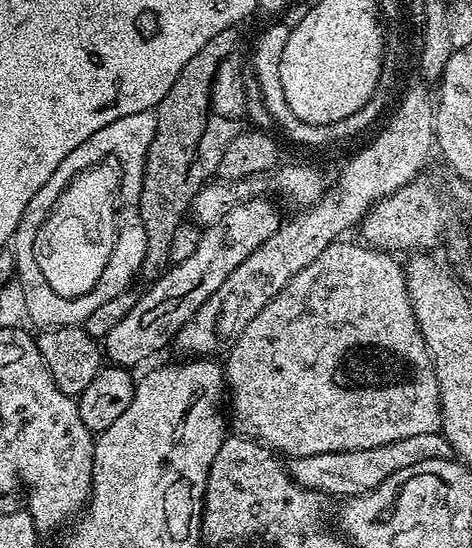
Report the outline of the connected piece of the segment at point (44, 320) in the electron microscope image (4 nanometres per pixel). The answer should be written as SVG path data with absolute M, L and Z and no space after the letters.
M32 203L26 206L20 226L17 230L16 245L18 244L18 268L16 274L19 284L24 290L25 299L27 301L30 317L35 327L39 329L52 329L54 327L68 327L83 325L87 315L85 313L77 314L76 308L98 308L101 304L106 304L109 300L114 300L120 294L125 293L136 274L137 276L143 271L144 261L140 259L140 250L124 250L124 236L117 236L115 248L110 254L110 259L106 262L106 268L102 272L102 276L98 278L98 284L91 289L90 292L84 293L82 296L68 298L60 296L46 281L41 269L38 268L36 257L33 256L33 240L37 230L42 226L48 218L47 210L32 210Z

